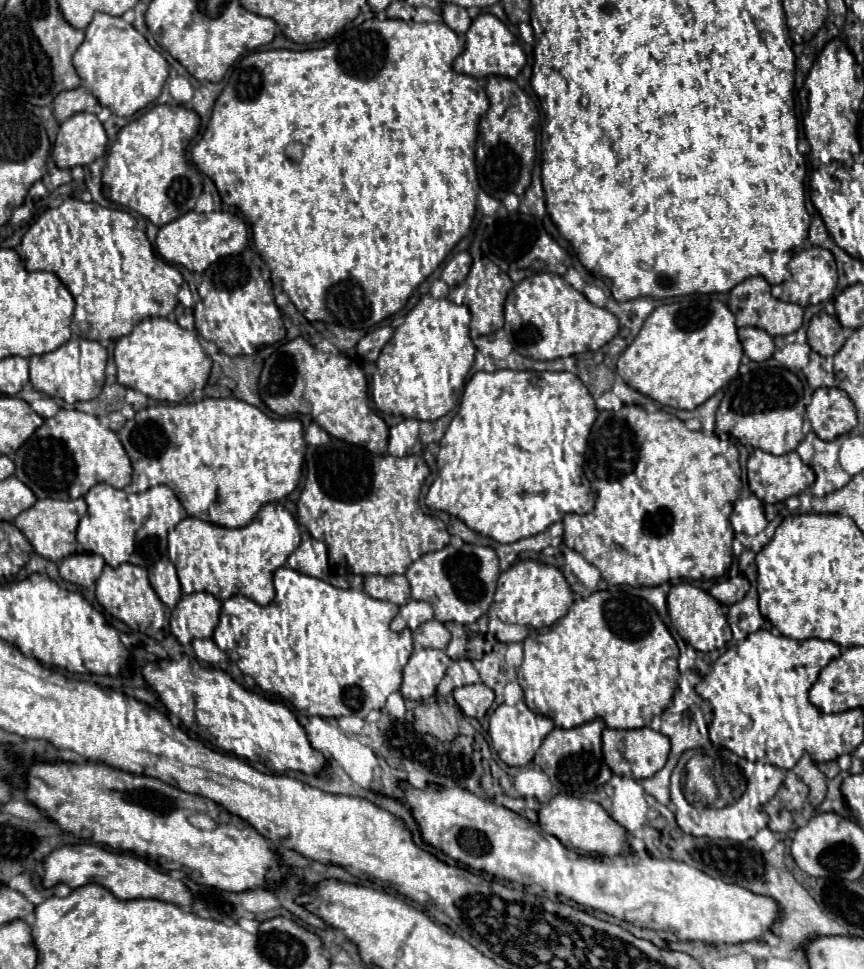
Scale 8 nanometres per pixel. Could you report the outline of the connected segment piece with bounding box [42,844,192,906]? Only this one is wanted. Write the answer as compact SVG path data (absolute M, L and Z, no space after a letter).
M94 844L62 846L62 848L52 850L44 858L42 886L52 888L60 882L68 884L70 888L80 888L88 882L104 884L104 888L108 888L120 900L154 898L154 900L176 904L176 906L190 906L192 904L192 894L180 880L174 880L164 872L154 870L150 864L144 862L143 858L125 852L104 850L102 846L94 846Z

